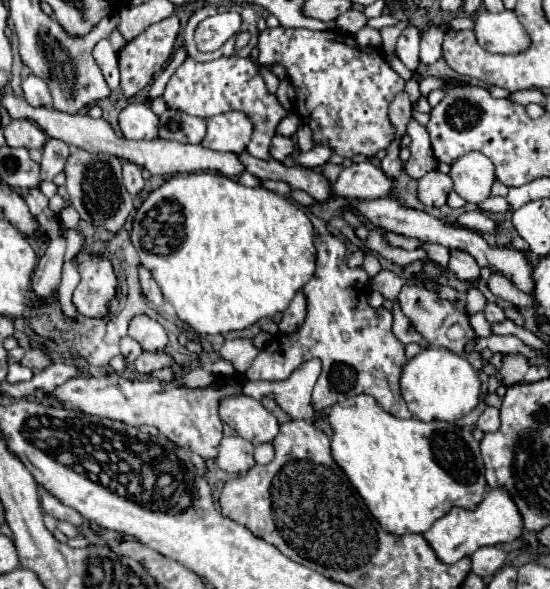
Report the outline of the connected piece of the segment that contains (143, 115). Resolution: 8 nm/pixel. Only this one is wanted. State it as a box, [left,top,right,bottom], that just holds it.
[119,103,159,141]

